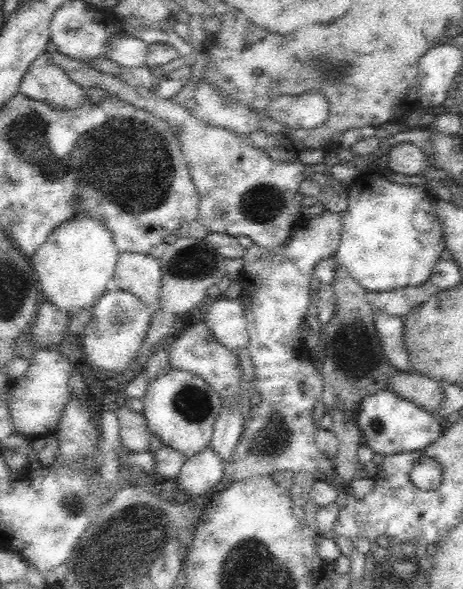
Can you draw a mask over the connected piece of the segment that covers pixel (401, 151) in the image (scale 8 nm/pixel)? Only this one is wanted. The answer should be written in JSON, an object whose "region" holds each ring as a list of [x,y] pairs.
{"region":[[[410,142],[387,145],[388,166],[406,176],[416,176],[422,173],[426,166],[432,166],[432,160],[417,146]]]}

